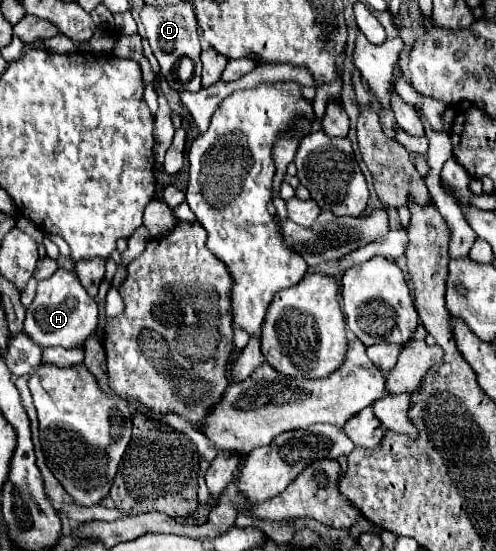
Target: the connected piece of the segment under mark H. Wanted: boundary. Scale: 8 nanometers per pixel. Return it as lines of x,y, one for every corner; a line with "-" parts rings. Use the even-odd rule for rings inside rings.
58,269
50,279
38,283
34,303
26,309
24,331
40,347
60,345
64,349
82,349
86,339
96,331
98,325
98,305
86,295
84,287
78,283
76,275
66,269

